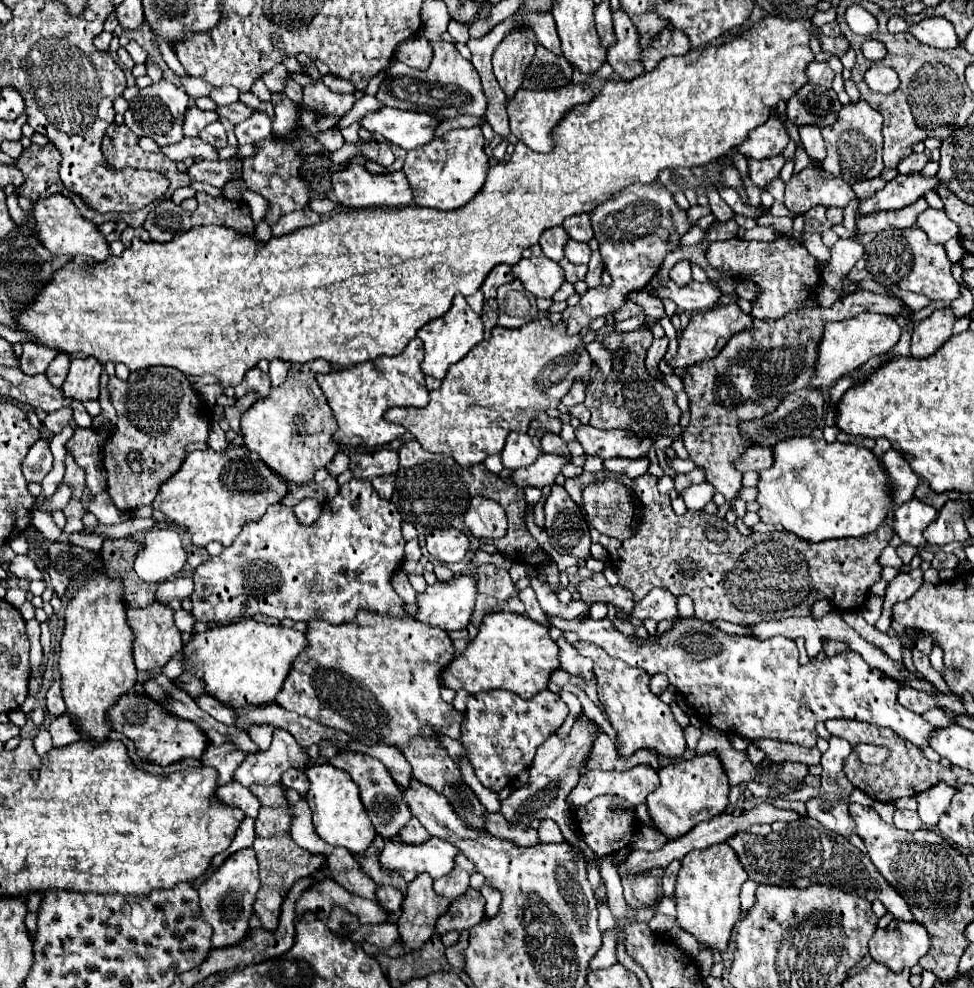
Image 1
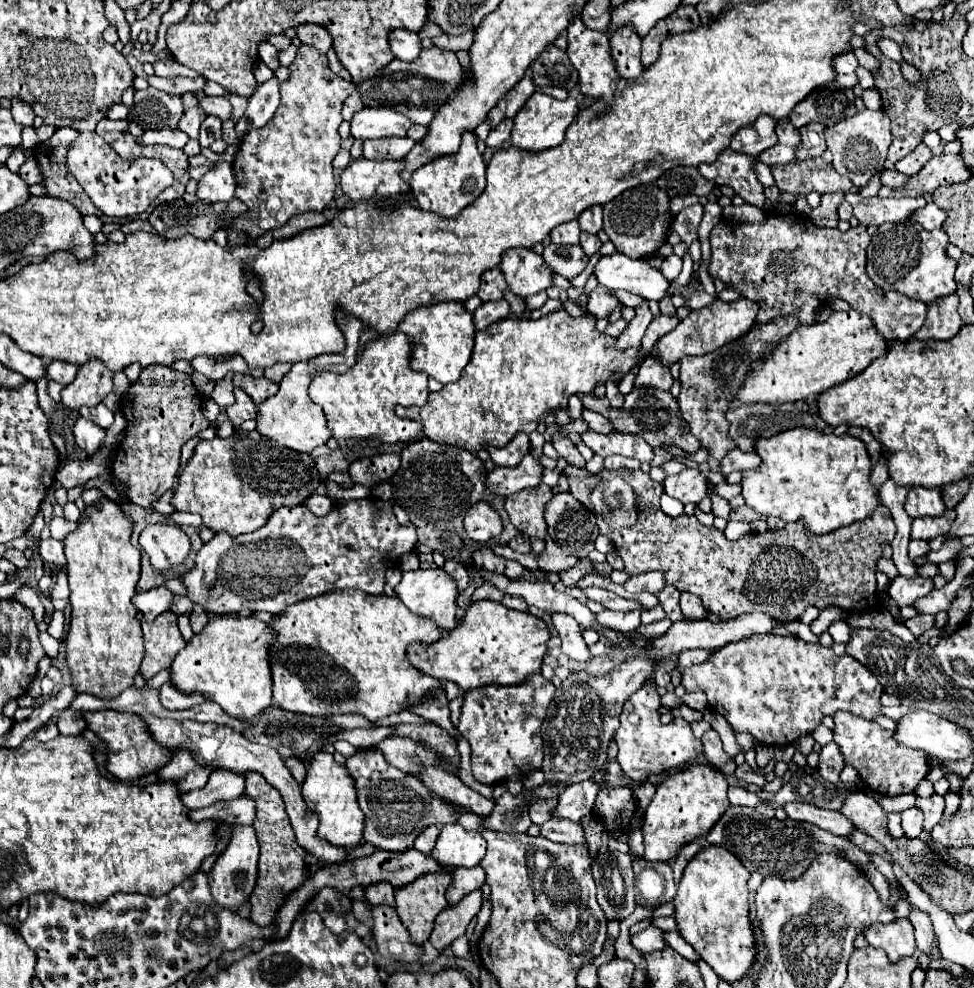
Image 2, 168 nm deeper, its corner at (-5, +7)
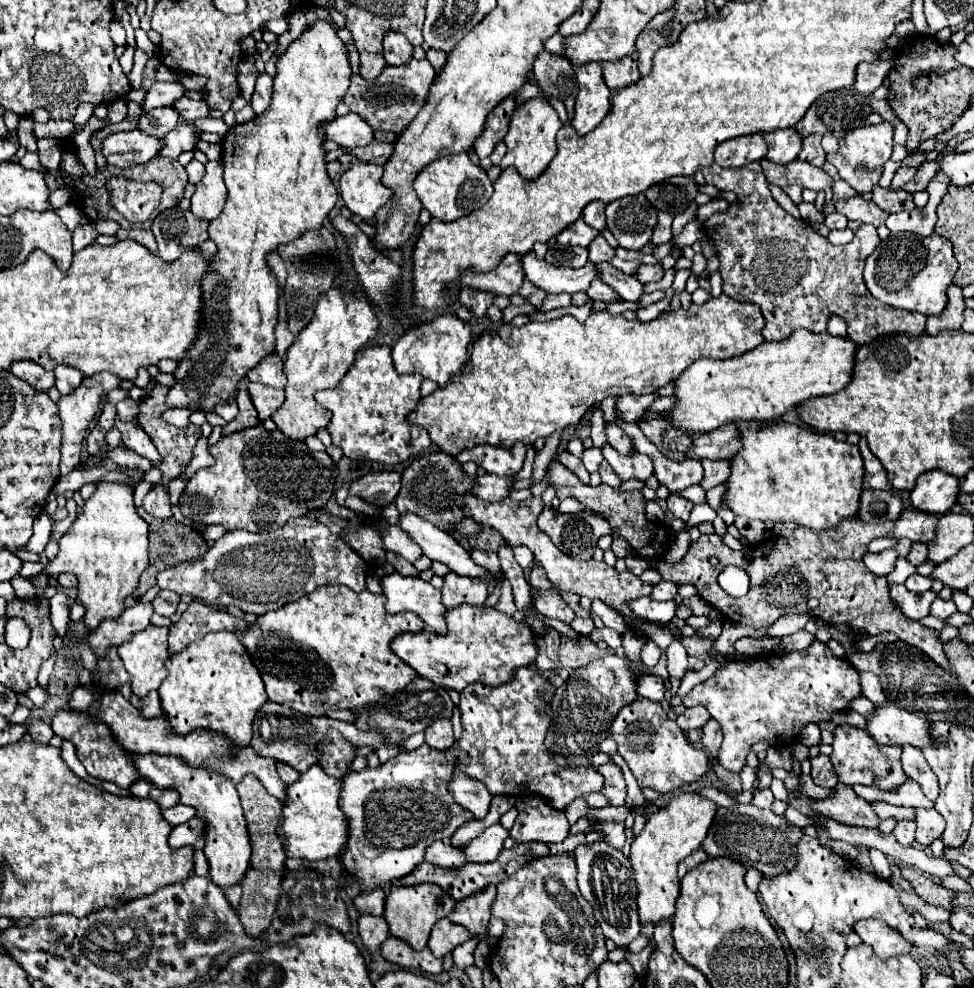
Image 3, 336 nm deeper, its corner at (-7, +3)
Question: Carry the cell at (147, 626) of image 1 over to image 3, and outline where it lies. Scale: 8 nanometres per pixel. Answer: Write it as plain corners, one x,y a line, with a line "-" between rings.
165,627
143,629
133,637
133,641
119,647
121,661
131,675
131,691
137,697
145,697
151,689
159,689
167,677
165,661
171,657
167,651

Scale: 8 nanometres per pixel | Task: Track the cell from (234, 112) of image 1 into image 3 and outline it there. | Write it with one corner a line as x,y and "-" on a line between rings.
181,97
179,101
175,101
171,105
183,119
187,121
195,121
195,119
201,119
201,117
207,117
209,115
209,107
205,101
193,101
189,97

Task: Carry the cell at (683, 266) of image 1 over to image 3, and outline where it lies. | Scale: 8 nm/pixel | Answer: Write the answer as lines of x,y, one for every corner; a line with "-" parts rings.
639,265
635,269
635,275
633,275
637,281
641,281
643,285
651,283
651,281
659,281
663,277
663,269
661,265

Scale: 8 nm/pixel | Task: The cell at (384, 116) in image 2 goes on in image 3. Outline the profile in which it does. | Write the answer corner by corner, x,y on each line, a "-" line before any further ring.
355,113
325,121
325,125
321,125
321,131
327,139
335,141
341,147
365,147
373,141
373,129

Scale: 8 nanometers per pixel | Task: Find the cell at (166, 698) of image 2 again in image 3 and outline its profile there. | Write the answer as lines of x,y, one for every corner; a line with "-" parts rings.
153,691
149,693
147,697
143,697
143,703
141,703
141,715
151,719
151,717
163,717
163,709
161,709
161,703
159,703
159,693

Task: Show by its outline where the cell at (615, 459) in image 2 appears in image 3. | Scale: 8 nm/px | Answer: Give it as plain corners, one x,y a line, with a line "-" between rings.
605,459
601,461
599,475
601,475
601,481
603,481
603,483
607,483
609,487
619,487
619,485
621,485
621,479
613,473
613,469
607,465
607,461
605,461

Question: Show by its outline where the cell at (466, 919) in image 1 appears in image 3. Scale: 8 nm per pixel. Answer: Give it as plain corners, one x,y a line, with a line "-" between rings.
441,919
437,921
437,925
433,927
431,931
431,937
429,937
429,949
435,957
443,957
447,953
451,953
457,945
465,943
469,939
469,933
467,929
463,929
461,925
455,925
451,923
449,919

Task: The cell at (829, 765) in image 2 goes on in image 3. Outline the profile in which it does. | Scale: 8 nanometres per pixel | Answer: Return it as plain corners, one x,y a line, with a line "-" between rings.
827,755
811,757
811,779
815,781
815,785
821,785
821,787
837,785
837,775
835,775
833,765

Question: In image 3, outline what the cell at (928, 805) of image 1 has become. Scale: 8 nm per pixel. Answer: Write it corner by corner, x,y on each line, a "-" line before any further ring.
917,809
917,833
915,841
923,847
929,847
935,839
941,837
945,821
935,809

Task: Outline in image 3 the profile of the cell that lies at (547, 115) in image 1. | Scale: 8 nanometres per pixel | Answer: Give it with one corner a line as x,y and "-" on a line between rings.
529,99
527,103
519,105
513,113
513,117
509,119
509,129
507,135
503,137
503,143
507,145
507,153
501,161
501,169
507,167
515,167
517,173
525,179
525,181
535,181
551,163
551,159
557,153
557,145
555,145
555,135
561,129
561,121
557,117
557,111
551,107
551,103
543,101
543,99

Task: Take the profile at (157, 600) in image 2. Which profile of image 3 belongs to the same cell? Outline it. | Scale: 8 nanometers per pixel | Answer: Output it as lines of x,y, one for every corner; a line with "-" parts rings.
135,603
135,607
125,609
121,613
121,617
117,617
117,621
101,621
101,627
97,627
97,633
89,633
87,643
91,647
91,651
101,657
101,653
105,653
105,649
109,649
109,645
119,647
125,641
129,641
129,637
133,637
133,633
143,631
145,627
149,627
149,619
153,615
153,605
147,603

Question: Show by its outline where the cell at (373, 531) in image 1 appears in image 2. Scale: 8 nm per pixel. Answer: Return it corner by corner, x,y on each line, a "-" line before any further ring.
365,497
335,503
331,513
323,517
311,515
307,507
303,509
303,505
281,507
275,513
271,513
269,521
257,531
243,533
239,537
229,537
229,533
225,531
215,533
215,537
209,543
205,543
203,549
197,553
195,567
181,577
189,589
189,599
195,605
201,605
207,613
229,615
245,609
283,613
293,603
319,597
335,589
361,589
369,595
383,595
385,571
389,567
395,567
397,559
403,553
413,551
415,545
415,529
399,525
391,501

